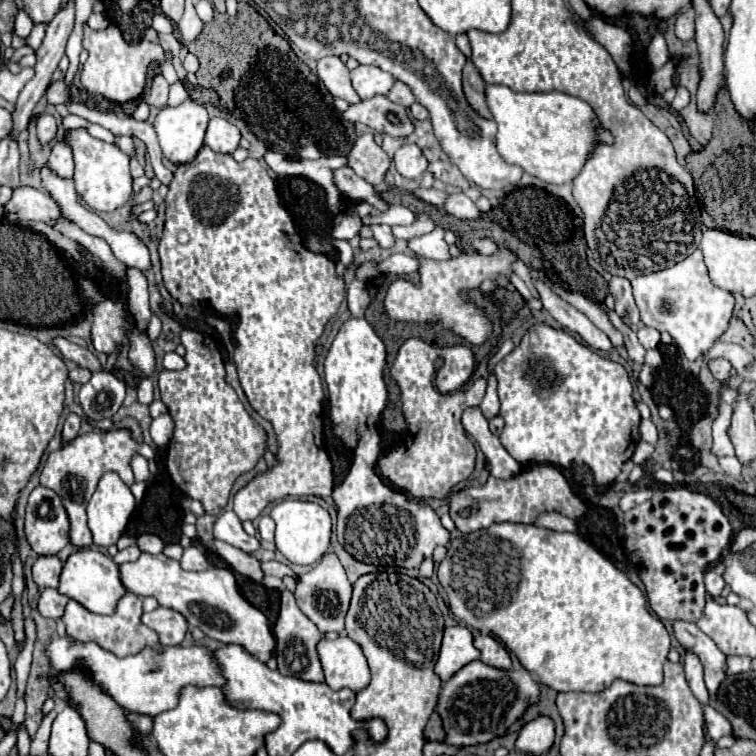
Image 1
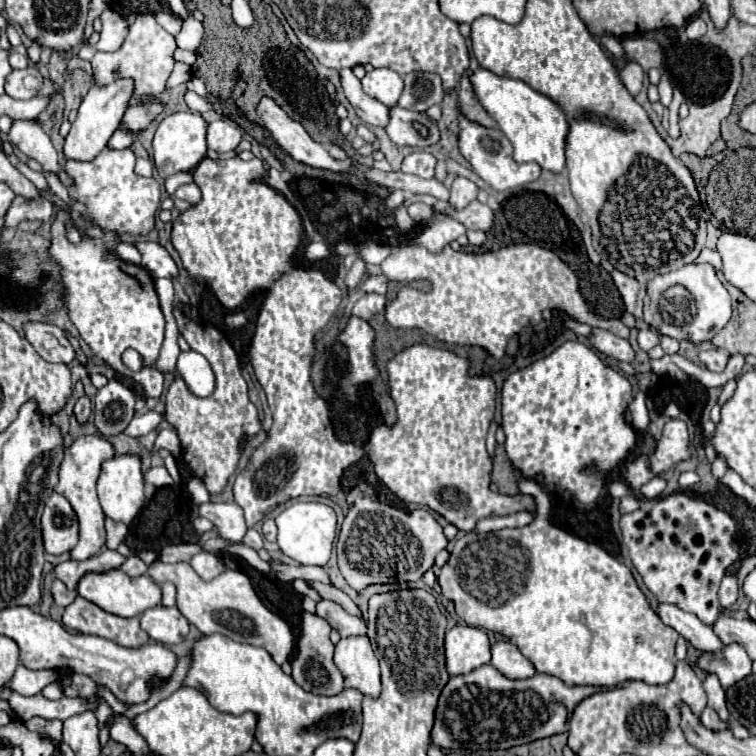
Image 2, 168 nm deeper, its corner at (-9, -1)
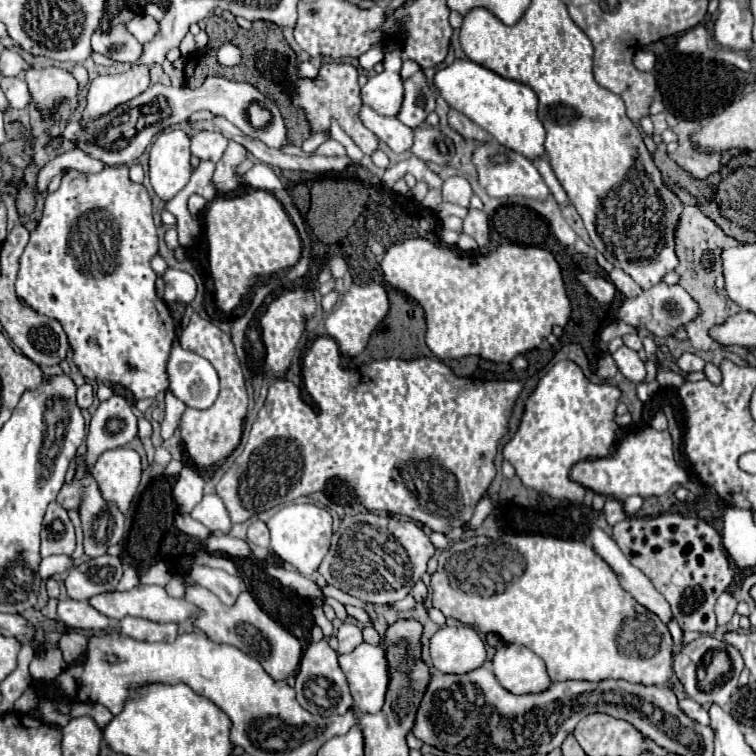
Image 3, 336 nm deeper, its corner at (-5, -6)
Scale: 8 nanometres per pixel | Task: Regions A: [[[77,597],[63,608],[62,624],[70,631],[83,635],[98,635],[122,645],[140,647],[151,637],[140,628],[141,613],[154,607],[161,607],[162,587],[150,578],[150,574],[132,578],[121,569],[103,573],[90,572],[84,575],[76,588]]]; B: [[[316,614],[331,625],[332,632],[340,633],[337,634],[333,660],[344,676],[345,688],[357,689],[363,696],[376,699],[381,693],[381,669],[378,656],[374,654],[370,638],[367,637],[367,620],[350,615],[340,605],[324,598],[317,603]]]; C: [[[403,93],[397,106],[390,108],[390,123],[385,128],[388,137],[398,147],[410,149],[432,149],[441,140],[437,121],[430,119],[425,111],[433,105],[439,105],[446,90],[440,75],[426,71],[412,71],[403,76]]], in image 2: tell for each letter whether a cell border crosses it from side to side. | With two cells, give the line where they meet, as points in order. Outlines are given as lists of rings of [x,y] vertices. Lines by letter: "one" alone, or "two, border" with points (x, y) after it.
A: two, border (77, 595), (80, 594), (91, 600), (108, 612), (125, 617), (138, 617)
B: two, border (366, 635), (352, 636), (338, 637)
C: two, border (396, 106), (410, 109), (424, 112)

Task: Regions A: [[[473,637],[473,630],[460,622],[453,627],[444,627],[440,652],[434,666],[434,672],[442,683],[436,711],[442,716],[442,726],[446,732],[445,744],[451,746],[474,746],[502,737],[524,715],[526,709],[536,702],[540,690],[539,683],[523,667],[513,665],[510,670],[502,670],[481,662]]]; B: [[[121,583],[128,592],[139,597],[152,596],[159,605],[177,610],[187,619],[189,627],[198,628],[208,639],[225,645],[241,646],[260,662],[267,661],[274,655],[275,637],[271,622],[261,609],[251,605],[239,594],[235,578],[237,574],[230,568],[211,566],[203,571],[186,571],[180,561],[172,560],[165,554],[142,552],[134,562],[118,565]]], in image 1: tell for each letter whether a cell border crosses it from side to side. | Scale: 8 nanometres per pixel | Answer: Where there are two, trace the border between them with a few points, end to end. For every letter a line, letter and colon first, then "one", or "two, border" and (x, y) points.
A: two, border (479, 659), (469, 661), (442, 683)
B: one

